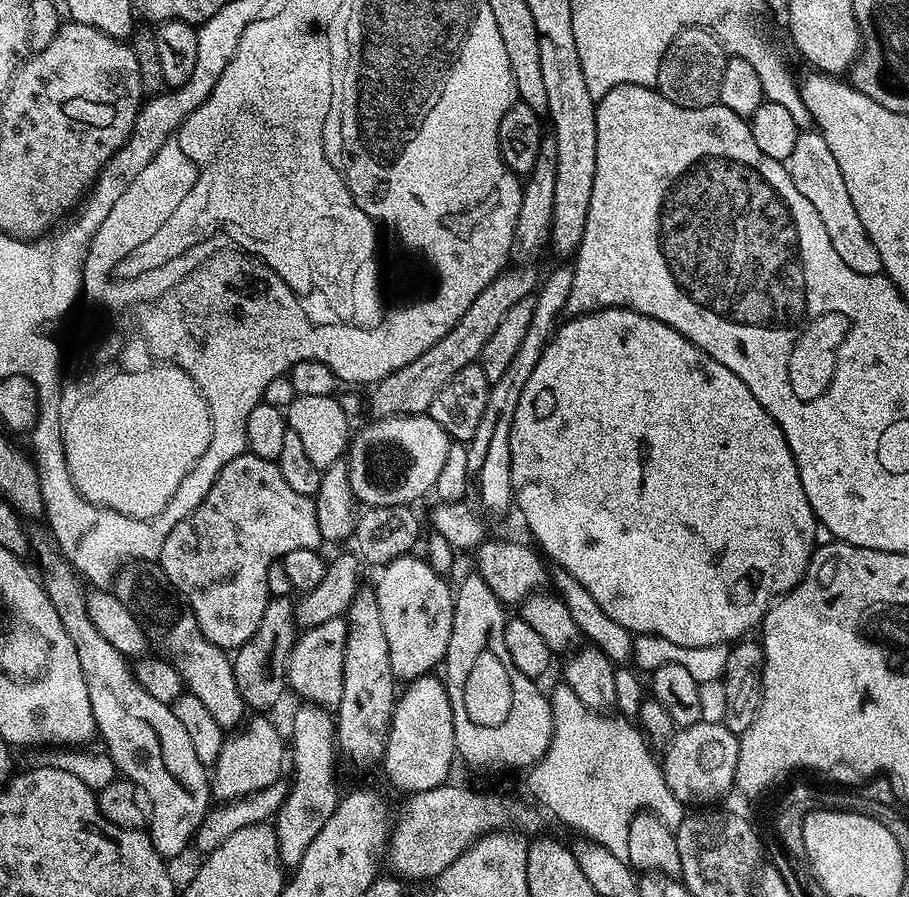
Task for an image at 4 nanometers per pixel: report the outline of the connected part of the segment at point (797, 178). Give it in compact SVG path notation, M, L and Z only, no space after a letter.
M801 131L798 142L794 142L794 150L786 162L786 167L794 186L798 186L798 194L803 194L818 210L818 218L822 218L822 226L826 226L826 234L830 234L830 242L838 258L863 276L879 276L882 272L882 258L874 242L870 242L870 234L866 234L866 226L862 226L862 218L858 218L858 210L854 210L854 202L850 202L850 193L846 190L846 182L842 182L842 170L830 154L830 146L826 146L826 138L819 131Z

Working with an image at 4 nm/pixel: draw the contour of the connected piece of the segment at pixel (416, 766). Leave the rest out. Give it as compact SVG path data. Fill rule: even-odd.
M436 674L420 676L407 681L408 688L399 693L392 710L392 725L388 728L388 741L384 747L382 769L388 780L404 794L434 790L449 779L452 759L457 759L454 732L454 714L445 688L445 681Z

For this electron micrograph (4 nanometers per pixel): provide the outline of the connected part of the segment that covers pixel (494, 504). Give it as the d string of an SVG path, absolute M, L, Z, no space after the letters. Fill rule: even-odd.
M568 266L554 269L545 280L543 277L539 281L538 291L534 296L534 315L530 318L526 338L522 338L522 346L518 346L518 354L514 354L510 367L502 373L502 378L491 381L486 407L481 420L478 421L478 430L474 430L474 438L467 441L468 487L474 496L476 492L475 503L479 511L489 517L490 515L500 516L508 507L510 509L513 507L514 497L510 478L510 426L514 426L514 410L518 410L518 398L522 398L522 390L526 387L534 366L538 366L538 358L542 358L544 348L558 327L557 321L561 319L566 298L570 298L570 290L573 286L574 274L572 268Z

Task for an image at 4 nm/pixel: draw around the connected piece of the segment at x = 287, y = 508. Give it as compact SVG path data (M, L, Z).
M246 451L234 458L234 462L222 466L218 478L214 478L214 486L210 486L210 494L202 498L202 506L170 530L158 563L175 591L188 604L205 638L214 646L235 650L252 637L258 610L263 609L270 599L266 586L269 566L290 554L290 550L319 549L321 544L315 499L293 490L286 478L282 478L277 461L258 458Z

